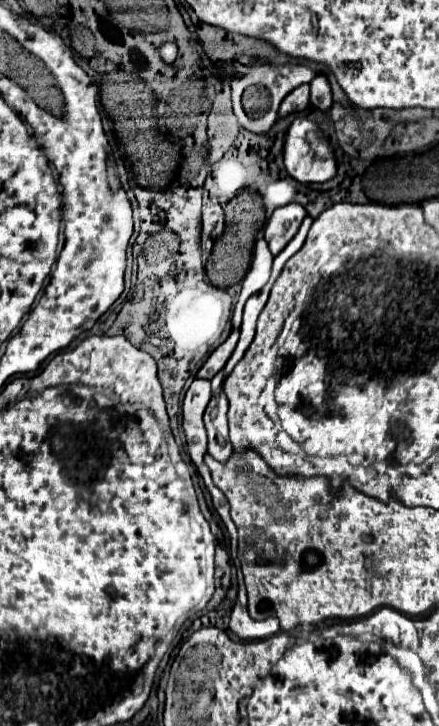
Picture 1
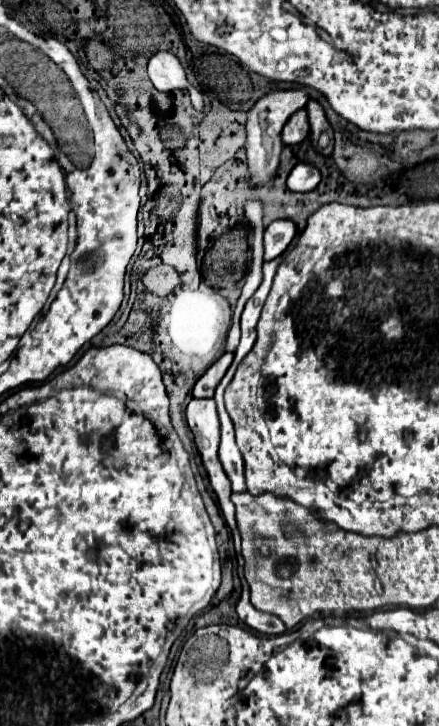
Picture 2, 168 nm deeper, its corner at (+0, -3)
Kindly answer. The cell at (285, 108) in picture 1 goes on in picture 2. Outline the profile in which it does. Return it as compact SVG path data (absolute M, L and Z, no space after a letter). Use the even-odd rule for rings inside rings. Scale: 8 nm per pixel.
M300 109L284 125L284 129L282 129L282 141L284 141L284 145L298 145L298 143L302 143L308 137L308 131L310 131L310 127L308 127L308 115L306 115L304 109Z

